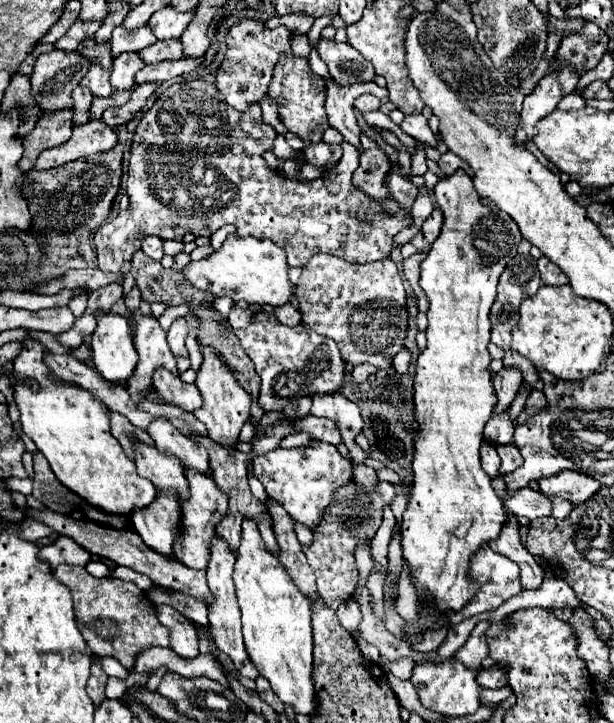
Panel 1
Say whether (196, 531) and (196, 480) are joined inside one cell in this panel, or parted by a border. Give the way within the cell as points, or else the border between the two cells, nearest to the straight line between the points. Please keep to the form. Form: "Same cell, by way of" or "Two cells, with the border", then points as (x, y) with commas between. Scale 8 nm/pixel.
Same cell, by way of (196, 506)

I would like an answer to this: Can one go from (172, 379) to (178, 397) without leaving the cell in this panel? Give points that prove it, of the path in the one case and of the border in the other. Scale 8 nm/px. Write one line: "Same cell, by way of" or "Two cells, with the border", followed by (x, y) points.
Same cell, by way of (174, 388)

